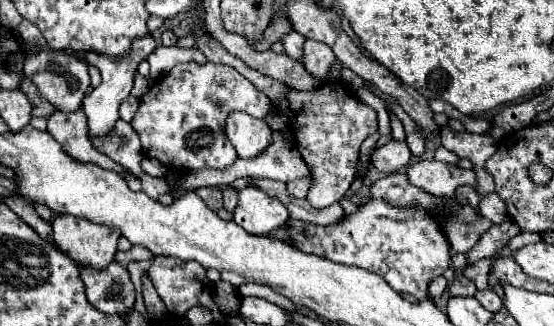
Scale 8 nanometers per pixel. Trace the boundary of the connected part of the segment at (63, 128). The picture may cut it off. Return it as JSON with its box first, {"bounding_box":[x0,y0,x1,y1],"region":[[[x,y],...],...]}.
{"bounding_box":[47,109,127,175],"region":[[[83,109],[65,113],[65,111],[55,111],[49,117],[49,125],[47,131],[63,145],[63,149],[77,161],[91,161],[99,167],[105,169],[113,169],[121,175],[125,175],[127,171],[121,169],[115,161],[111,161],[109,157],[105,157],[103,153],[99,153],[97,149],[93,149],[91,139],[89,139],[89,127],[87,127],[87,117],[83,113]]]}

